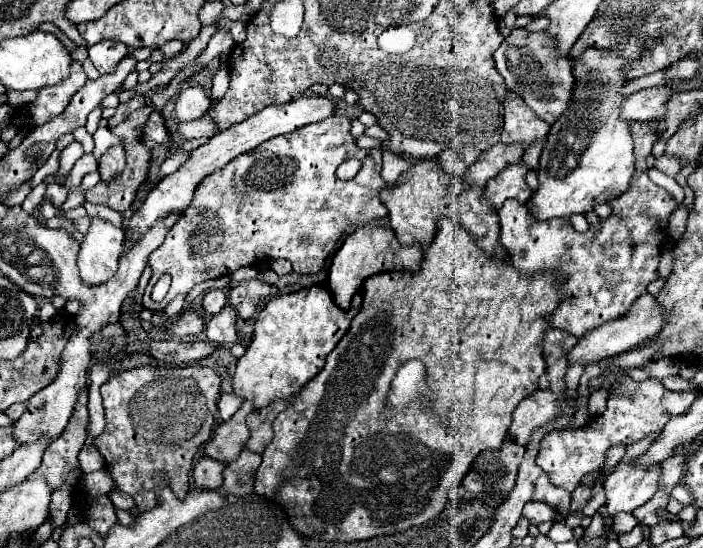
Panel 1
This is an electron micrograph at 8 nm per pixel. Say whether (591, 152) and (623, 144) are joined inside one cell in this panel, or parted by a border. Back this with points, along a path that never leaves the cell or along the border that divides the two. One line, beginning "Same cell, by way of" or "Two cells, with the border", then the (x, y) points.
Same cell, by way of (607, 144)

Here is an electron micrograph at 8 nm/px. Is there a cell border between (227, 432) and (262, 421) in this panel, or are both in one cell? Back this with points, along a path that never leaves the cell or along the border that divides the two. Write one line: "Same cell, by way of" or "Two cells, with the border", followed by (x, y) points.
Two cells, with the border (243, 448), (244, 443), (248, 441), (250, 436), (250, 428), (246, 423), (246, 419), (248, 418), (248, 415), (251, 415), (255, 410)

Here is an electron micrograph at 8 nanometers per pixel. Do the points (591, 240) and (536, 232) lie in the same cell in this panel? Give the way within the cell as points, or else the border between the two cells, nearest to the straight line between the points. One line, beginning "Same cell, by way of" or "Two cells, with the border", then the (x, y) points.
Same cell, by way of (564, 232)

